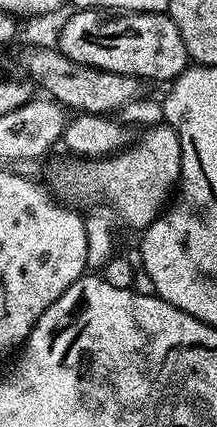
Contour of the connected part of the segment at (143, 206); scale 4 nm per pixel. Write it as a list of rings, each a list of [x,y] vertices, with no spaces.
[[[162,121],[159,124],[159,127],[148,128],[142,139],[135,138],[128,147],[106,158],[56,160],[50,167],[48,182],[54,198],[67,205],[94,205],[101,201],[128,226],[149,227],[167,206],[182,173],[180,137],[169,123]]]

